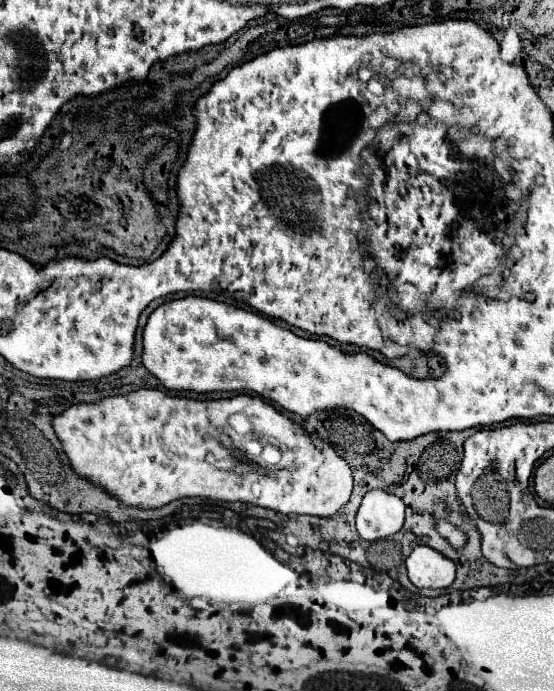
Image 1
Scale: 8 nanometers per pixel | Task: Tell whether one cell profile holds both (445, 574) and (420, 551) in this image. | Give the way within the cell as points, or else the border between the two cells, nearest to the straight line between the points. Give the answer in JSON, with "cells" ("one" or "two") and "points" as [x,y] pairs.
{"cells":"one","points":[[434,562]]}

